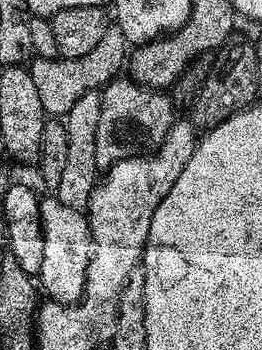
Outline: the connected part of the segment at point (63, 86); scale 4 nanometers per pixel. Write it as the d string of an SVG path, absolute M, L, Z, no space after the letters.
M111 25L105 32L105 40L97 44L97 48L85 52L85 56L76 58L35 58L29 69L33 76L33 85L37 88L37 96L41 100L41 108L47 116L66 116L69 108L85 96L85 92L102 91L103 87L124 69L129 57L129 44L121 32L121 28Z

